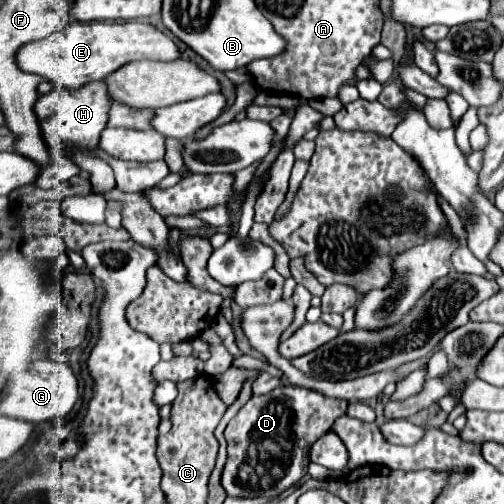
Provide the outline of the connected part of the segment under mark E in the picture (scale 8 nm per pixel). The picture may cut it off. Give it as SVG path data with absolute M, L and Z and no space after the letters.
M72 21L62 31L52 33L44 41L34 41L18 53L18 65L26 73L36 73L50 79L54 85L64 89L80 89L90 81L102 81L122 65L138 59L174 61L180 57L176 43L160 29L138 23L78 23Z

